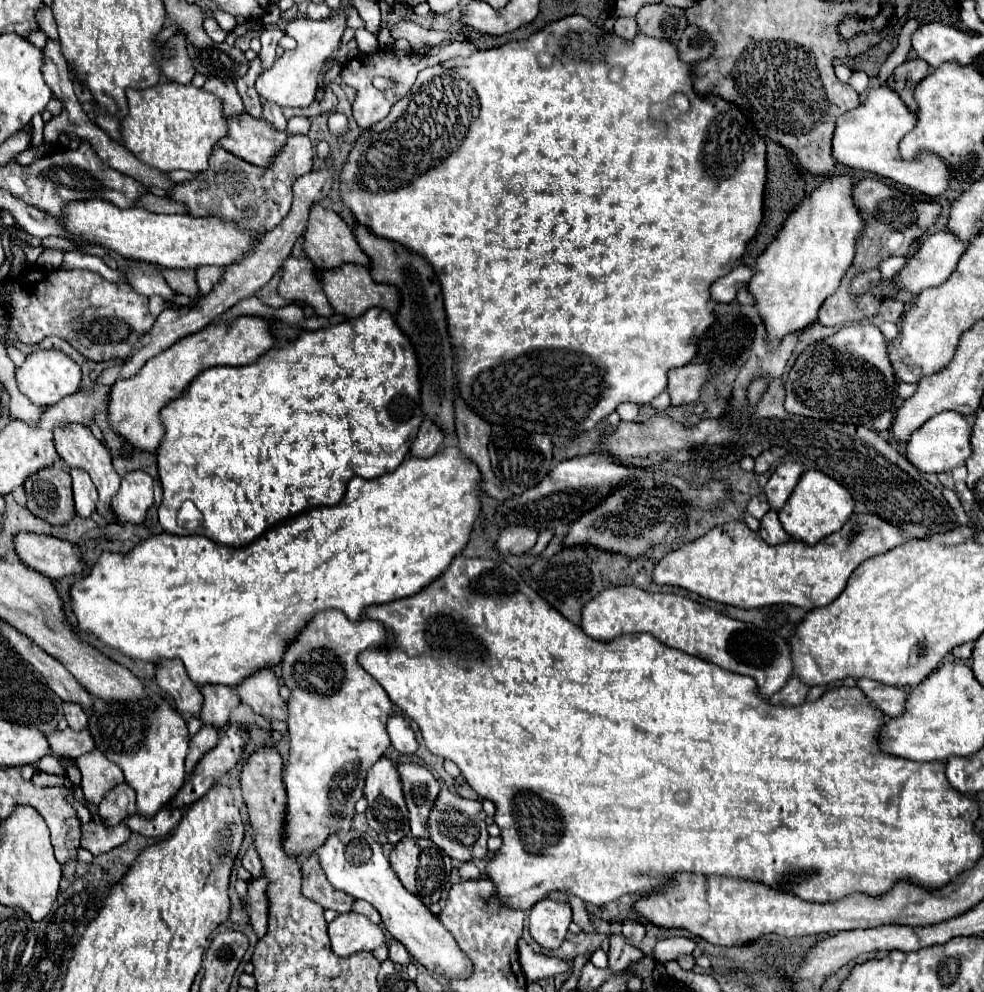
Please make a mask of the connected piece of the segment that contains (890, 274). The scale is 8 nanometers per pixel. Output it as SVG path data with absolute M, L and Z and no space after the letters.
M886 258L882 260L880 264L880 272L882 272L882 278L884 280L894 280L894 276L902 270L902 266L906 264L906 258Z

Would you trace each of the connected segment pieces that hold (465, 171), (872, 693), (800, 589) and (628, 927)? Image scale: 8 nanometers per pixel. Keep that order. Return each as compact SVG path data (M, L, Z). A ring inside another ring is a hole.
M580 14L566 16L558 22L552 22L550 26L542 28L540 32L532 34L528 40L508 42L508 44L504 44L500 48L492 48L492 50L478 50L464 60L452 60L448 64L438 64L434 68L422 70L414 82L414 88L392 106L390 114L384 120L380 120L378 124L374 124L372 128L364 130L364 134L356 140L356 144L354 144L352 152L348 154L348 160L342 168L342 174L340 174L340 200L354 214L354 218L360 226L366 226L370 232L378 234L380 238L390 238L392 242L398 242L398 244L406 246L408 250L422 254L422 258L426 258L434 266L434 272L438 274L442 294L444 294L446 322L450 322L450 336L452 336L454 354L456 354L458 394L462 400L466 400L466 406L472 408L488 424L514 426L514 428L524 428L526 432L538 432L538 434L550 434L550 436L558 434L558 436L574 438L574 436L584 434L592 426L596 426L600 420L604 420L608 414L612 414L616 410L616 406L622 402L648 404L652 398L656 398L660 392L666 390L666 372L670 368L686 366L696 356L700 336L714 322L714 312L710 306L708 288L716 278L726 276L736 266L740 256L746 252L746 242L756 234L758 224L762 222L762 194L764 194L764 182L766 182L766 144L764 144L764 138L760 138L758 132L754 130L752 122L734 104L730 104L722 98L716 98L716 96L700 98L692 88L690 72L692 72L692 66L678 60L676 46L672 46L670 42L648 38L644 34L636 34L634 42L624 42L614 32L606 32L606 30L594 26L588 18L584 18ZM676 94L688 96L688 100L690 100L688 112L680 112L674 106ZM586 366L592 370L598 370L600 382L606 384L604 390L602 390L602 384L600 384L598 392L594 392L592 388L590 388L590 392L586 390Z
M860 678L856 684L864 694L886 714L886 716L898 716L902 714L906 706L906 698L910 696L910 686L896 688L896 686L882 686L880 682L872 682L868 678Z
M856 504L854 514L842 530L822 538L814 546L800 540L770 546L738 520L712 528L702 538L668 552L660 562L656 562L652 582L658 586L678 586L714 602L738 608L792 604L812 610L836 600L856 566L902 544L904 540L906 536L900 528L870 514L862 504Z
M624 920L622 922L622 934L632 942L632 944L638 944L642 938L644 938L644 924L638 922L638 920Z

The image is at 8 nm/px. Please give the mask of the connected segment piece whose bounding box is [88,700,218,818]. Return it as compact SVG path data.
M94 700L94 710L88 720L88 730L96 740L98 750L122 768L126 782L130 782L130 786L134 788L138 814L144 818L154 816L162 806L170 804L174 794L180 790L186 774L190 774L200 758L218 744L218 732L212 726L202 726L200 732L190 738L184 718L168 702L160 702L156 708L146 708L140 702L110 704Z

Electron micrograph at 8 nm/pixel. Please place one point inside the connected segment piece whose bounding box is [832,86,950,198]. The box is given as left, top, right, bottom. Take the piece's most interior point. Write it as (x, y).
(866, 138)

